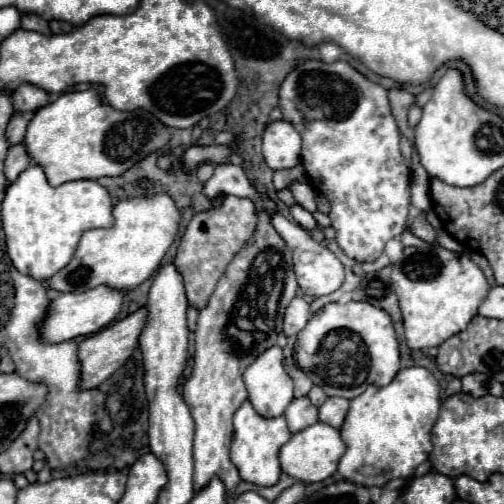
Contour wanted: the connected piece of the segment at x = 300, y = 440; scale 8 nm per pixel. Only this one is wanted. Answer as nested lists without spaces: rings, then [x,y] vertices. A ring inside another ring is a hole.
[[[317,422],[297,434],[291,436],[291,440],[279,450],[279,464],[285,474],[295,478],[297,482],[323,482],[337,472],[339,458],[345,452],[345,444],[339,436],[339,430],[333,426],[325,426],[323,422]]]

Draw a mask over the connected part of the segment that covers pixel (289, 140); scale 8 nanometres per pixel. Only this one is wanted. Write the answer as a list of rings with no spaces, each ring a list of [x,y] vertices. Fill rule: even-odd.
[[[277,120],[267,124],[263,132],[263,158],[271,170],[295,168],[299,164],[299,152],[301,136],[289,122]]]

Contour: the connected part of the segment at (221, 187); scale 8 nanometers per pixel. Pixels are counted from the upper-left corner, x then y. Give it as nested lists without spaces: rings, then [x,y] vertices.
[[[219,164],[219,166],[215,166],[215,174],[203,186],[203,194],[213,198],[213,196],[217,196],[221,192],[231,194],[231,196],[239,196],[239,198],[249,198],[259,210],[265,208],[265,210],[271,210],[271,212],[279,212],[277,202],[263,196],[251,184],[251,180],[245,176],[241,166],[235,166],[235,164]]]

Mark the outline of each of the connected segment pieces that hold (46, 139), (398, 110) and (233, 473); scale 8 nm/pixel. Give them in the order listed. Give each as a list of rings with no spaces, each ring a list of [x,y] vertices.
[[[99,86],[85,92],[67,92],[53,104],[37,110],[27,124],[27,134],[23,140],[25,152],[43,168],[51,186],[61,186],[83,178],[95,180],[101,176],[121,176],[139,162],[139,142],[141,158],[169,142],[167,126],[157,122],[153,114],[145,114],[141,110],[119,112],[101,102],[99,96]]]
[[[391,88],[389,90],[389,102],[391,102],[391,108],[393,108],[393,114],[397,118],[397,124],[401,128],[401,132],[409,138],[411,146],[413,146],[413,128],[407,126],[407,110],[413,102],[413,94],[409,94],[405,88]]]
[[[263,210],[259,212],[259,222],[251,240],[233,256],[197,318],[193,374],[183,386],[185,404],[195,420],[195,490],[201,490],[215,476],[225,482],[229,496],[239,484],[241,478],[229,458],[229,446],[233,436],[231,418],[247,400],[247,388],[241,374],[257,354],[277,342],[277,326],[283,320],[285,306],[295,294],[297,280],[293,272],[293,252],[273,228],[269,212]]]

